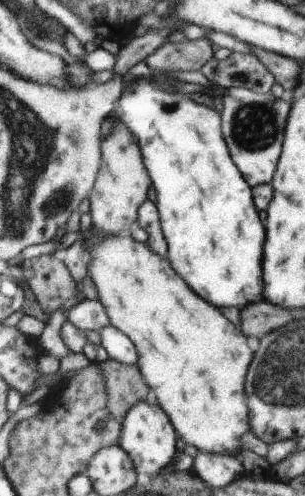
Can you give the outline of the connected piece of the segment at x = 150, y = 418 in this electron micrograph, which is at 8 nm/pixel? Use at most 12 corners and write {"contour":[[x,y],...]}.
{"contour":[[131,407],[118,445],[152,479],[179,455],[163,408]]}

